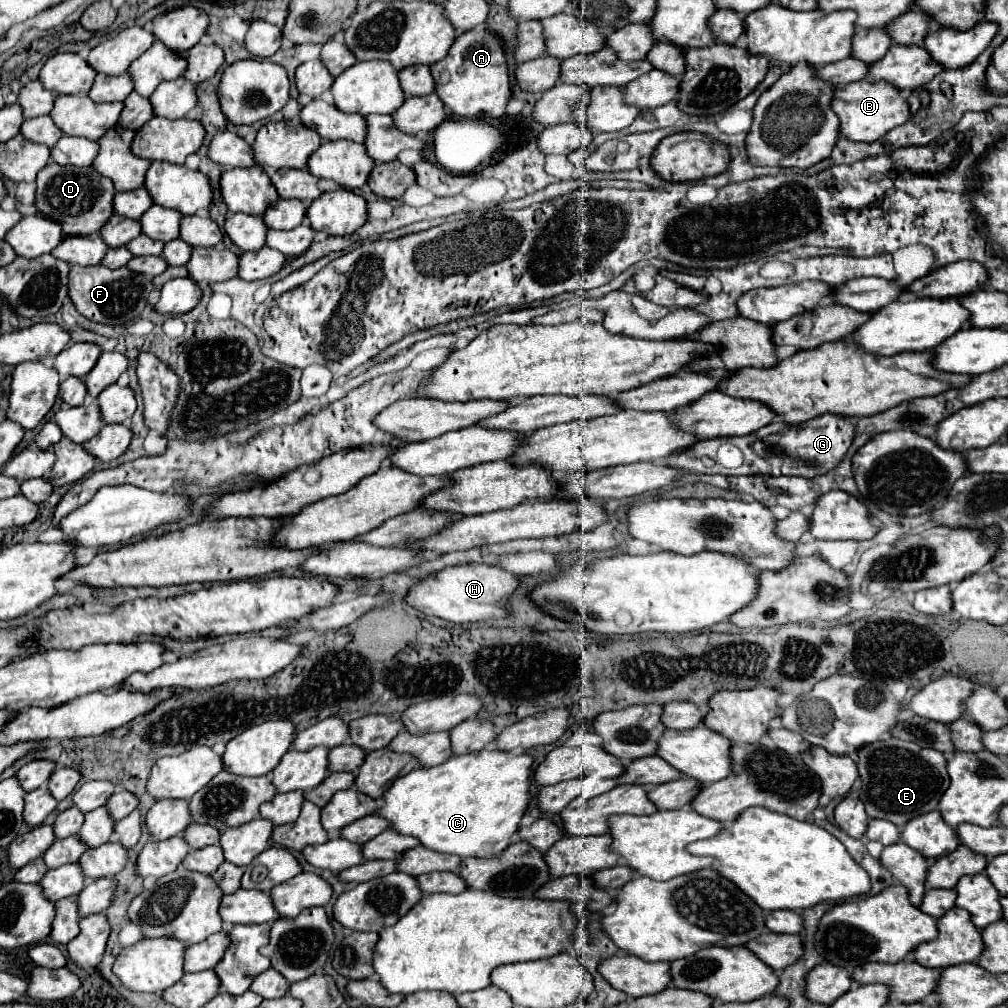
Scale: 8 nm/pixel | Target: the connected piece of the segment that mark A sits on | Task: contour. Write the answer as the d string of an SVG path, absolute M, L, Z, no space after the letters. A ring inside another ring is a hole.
M485 25L461 33L455 37L445 59L433 63L431 75L435 81L435 93L453 115L465 119L489 121L505 113L505 105L511 99L511 85L507 77L507 61L501 41L485 29Z

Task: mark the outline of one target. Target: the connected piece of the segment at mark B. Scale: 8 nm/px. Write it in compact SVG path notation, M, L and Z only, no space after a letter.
M867 79L849 83L847 87L837 87L833 91L831 109L841 121L839 135L849 141L863 141L863 143L881 139L885 133L889 133L897 125L905 123L905 119L909 119L909 105L899 95L899 91L893 91L889 83L869 83Z

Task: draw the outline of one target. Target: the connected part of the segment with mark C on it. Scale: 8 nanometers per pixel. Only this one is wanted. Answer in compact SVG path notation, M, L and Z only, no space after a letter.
M481 749L477 753L469 753L469 755L457 755L457 757L449 757L445 763L439 763L435 767L419 767L411 773L407 773L405 777L397 779L383 795L385 803L381 807L377 807L375 815L381 817L381 819L387 819L389 821L389 829L391 831L397 831L401 835L411 835L415 839L419 839L419 843L431 851L437 851L437 853L449 853L449 855L459 855L461 859L465 857L497 857L501 855L501 851L511 843L511 837L517 833L517 825L527 809L527 803L529 803L529 777L531 777L531 765L533 765L533 757L527 755L527 753L519 753L519 755L511 755L511 753L505 753L505 751L495 751L495 749Z

